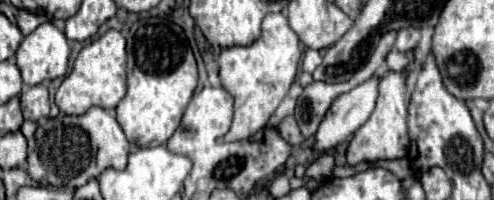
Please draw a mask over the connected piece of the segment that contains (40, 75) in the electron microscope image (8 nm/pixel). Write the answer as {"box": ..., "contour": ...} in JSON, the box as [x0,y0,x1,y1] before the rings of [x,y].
{"box":[16,22,68,86],"contour":[[[44,22],[32,34],[24,36],[20,48],[16,50],[22,80],[28,86],[62,78],[68,70],[68,58],[68,40],[64,32],[58,30],[52,22]]]}

